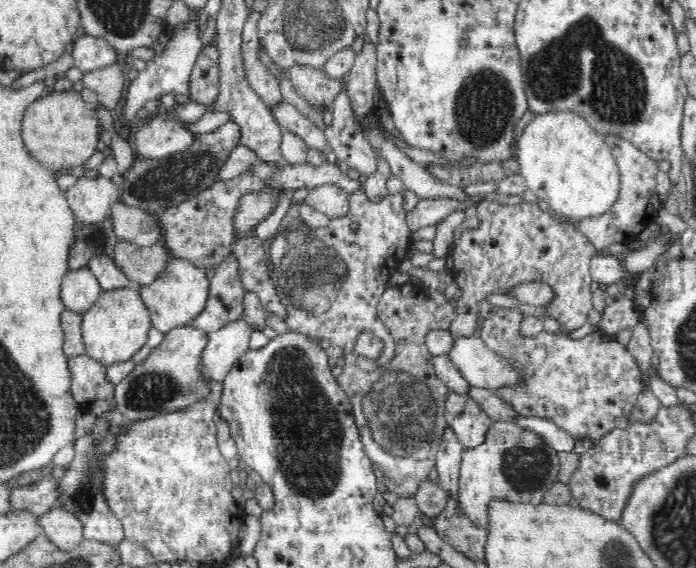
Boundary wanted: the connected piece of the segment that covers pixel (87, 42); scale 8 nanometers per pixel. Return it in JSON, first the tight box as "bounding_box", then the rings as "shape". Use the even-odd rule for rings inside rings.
{"bounding_box":[73,34,118,73],"shape":[[[88,34],[80,37],[73,46],[75,67],[82,73],[110,68],[118,61],[118,52],[106,40]]]}

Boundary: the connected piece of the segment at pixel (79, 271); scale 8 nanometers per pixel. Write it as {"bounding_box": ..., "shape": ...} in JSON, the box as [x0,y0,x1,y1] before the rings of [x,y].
{"bounding_box":[61,266,103,313],"shape":[[[86,266],[70,269],[61,283],[61,297],[65,308],[78,313],[86,312],[103,290],[98,279]]]}

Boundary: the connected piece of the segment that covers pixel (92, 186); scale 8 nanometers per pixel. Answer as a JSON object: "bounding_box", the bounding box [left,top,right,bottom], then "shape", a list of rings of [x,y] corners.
{"bounding_box":[64,177,120,226],"shape":[[[98,177],[93,179],[78,178],[73,186],[64,192],[68,207],[73,211],[78,222],[95,226],[111,213],[111,208],[120,200],[120,179]]]}

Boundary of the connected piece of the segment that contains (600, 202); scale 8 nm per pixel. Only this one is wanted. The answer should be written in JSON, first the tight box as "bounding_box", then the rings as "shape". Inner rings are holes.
{"bounding_box":[514,110,618,223],"shape":[[[556,110],[536,114],[536,117],[529,124],[526,124],[521,136],[516,139],[516,142],[514,143],[514,158],[518,161],[518,168],[520,169],[522,178],[526,180],[527,188],[538,197],[539,201],[544,201],[550,205],[549,211],[552,211],[560,217],[567,218],[576,223],[581,223],[589,216],[598,215],[601,212],[607,211],[607,209],[616,201],[618,195],[618,165],[616,164],[616,159],[614,159],[610,148],[606,145],[605,135],[596,133],[592,129],[592,126],[584,120],[583,117],[580,117],[580,113]]]}

